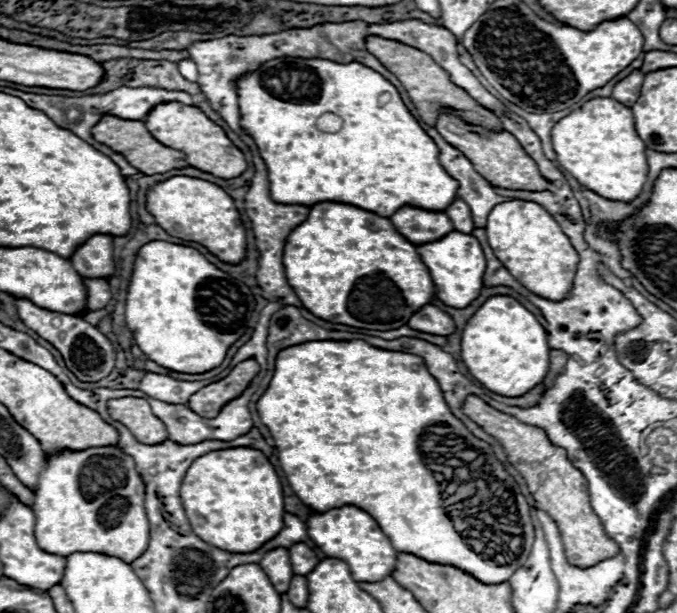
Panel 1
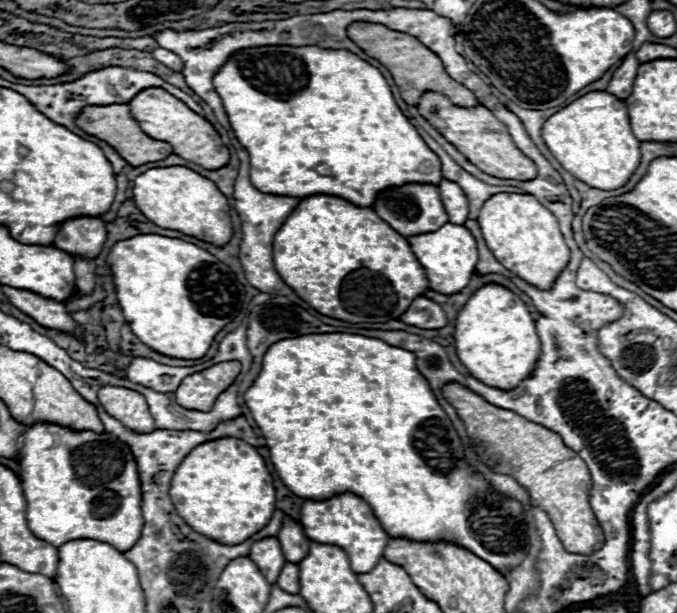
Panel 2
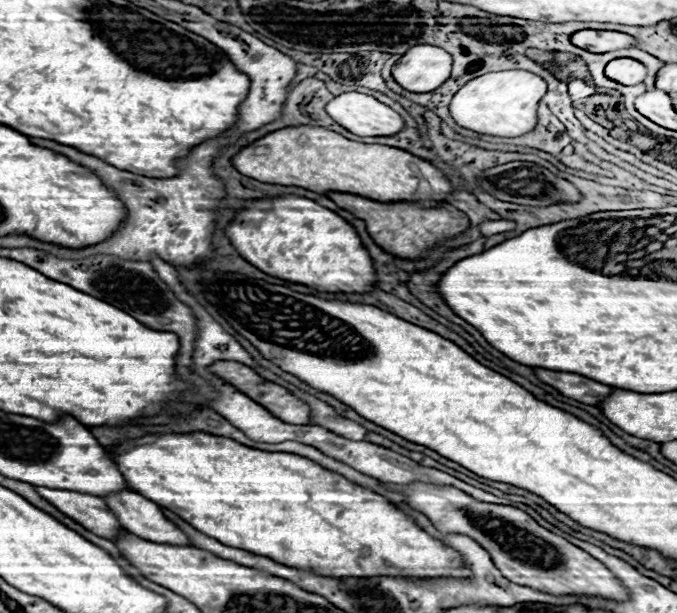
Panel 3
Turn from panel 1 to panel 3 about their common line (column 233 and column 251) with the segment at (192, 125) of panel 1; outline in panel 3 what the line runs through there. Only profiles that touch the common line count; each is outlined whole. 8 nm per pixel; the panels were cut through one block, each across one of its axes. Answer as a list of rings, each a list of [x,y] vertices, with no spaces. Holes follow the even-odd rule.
[[[302,124],[270,132],[236,152],[230,162],[244,176],[260,182],[300,186],[320,194],[326,190],[346,190],[350,194],[374,198],[380,202],[406,200],[418,202],[422,206],[438,206],[452,190],[450,182],[438,168],[410,152],[382,144],[352,142],[322,126]]]

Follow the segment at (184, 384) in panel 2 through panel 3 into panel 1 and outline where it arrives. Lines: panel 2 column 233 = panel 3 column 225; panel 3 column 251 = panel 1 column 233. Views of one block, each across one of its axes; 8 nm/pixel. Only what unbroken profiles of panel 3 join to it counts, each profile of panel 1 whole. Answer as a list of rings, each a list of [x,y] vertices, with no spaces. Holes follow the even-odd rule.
[[[256,360],[240,362],[238,366],[232,368],[232,372],[226,378],[212,382],[202,390],[198,390],[196,394],[192,394],[188,408],[202,418],[214,418],[214,414],[220,412],[222,404],[240,396],[240,392],[250,384],[250,380],[258,374],[258,370],[260,366]]]

